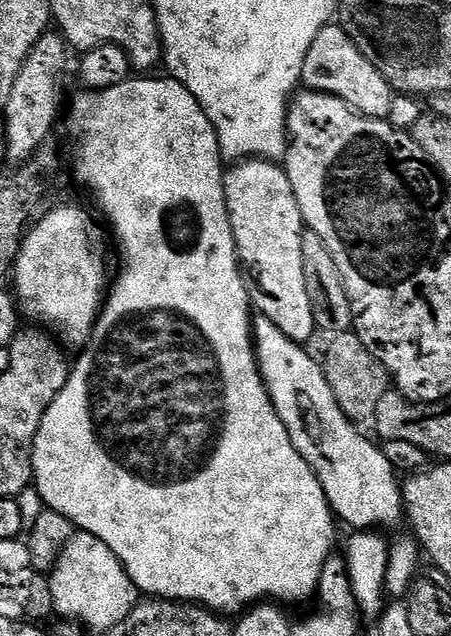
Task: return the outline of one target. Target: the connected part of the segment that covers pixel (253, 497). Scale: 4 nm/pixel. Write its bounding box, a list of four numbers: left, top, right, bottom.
[33,78,337,614]

